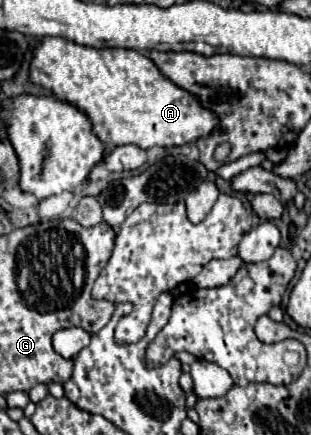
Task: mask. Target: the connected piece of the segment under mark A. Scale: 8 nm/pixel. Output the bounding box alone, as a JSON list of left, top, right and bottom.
[29,37,219,149]

